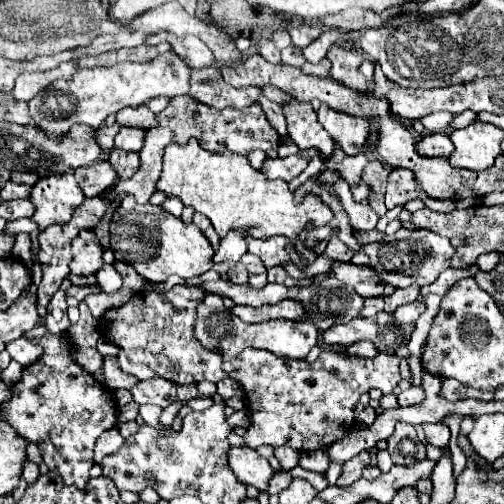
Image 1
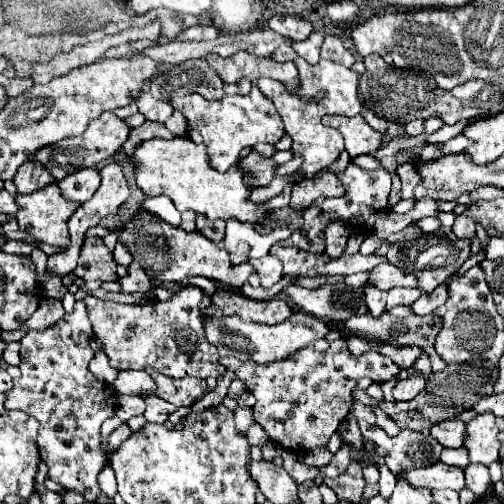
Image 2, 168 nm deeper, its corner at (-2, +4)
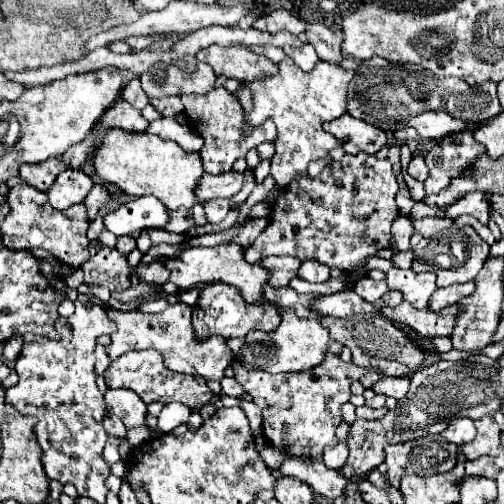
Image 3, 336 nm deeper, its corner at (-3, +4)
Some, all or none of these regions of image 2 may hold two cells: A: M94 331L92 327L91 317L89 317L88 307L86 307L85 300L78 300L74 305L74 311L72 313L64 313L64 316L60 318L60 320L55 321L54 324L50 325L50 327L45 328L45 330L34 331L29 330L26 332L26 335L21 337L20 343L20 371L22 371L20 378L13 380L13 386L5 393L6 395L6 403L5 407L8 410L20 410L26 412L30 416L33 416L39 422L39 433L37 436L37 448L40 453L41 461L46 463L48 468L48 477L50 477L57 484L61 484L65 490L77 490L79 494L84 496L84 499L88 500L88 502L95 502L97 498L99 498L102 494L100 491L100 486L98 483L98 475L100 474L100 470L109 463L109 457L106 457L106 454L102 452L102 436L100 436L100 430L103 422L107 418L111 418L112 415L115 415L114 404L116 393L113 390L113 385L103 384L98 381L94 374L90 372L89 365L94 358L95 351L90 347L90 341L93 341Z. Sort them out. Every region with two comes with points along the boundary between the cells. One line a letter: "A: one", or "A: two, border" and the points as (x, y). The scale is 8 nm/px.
A: one

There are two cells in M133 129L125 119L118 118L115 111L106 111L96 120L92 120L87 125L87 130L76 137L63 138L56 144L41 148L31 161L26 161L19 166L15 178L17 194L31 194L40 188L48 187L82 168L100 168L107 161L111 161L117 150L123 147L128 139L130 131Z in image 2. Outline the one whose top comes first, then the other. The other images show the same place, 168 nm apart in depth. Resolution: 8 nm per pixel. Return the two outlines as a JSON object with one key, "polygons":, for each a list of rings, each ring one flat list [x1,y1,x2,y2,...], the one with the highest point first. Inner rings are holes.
{"polygons":[[[106,111,96,120,92,120,87,125,87,130,76,137,63,138,56,144,41,148,31,161,36,161,44,165,54,178,59,181,82,168,100,168,107,161,111,161,117,150,123,147,128,139,130,131,133,129,125,119,118,118,115,111]],[[26,161,19,166,13,182,16,184,17,194,25,195,48,187,48,184,53,184,57,180,41,163]]]}

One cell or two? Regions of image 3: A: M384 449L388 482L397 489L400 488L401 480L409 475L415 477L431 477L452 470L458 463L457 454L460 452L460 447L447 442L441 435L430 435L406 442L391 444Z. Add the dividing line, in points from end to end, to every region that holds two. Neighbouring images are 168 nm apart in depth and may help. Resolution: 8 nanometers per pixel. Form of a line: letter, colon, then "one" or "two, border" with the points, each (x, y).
A: one

